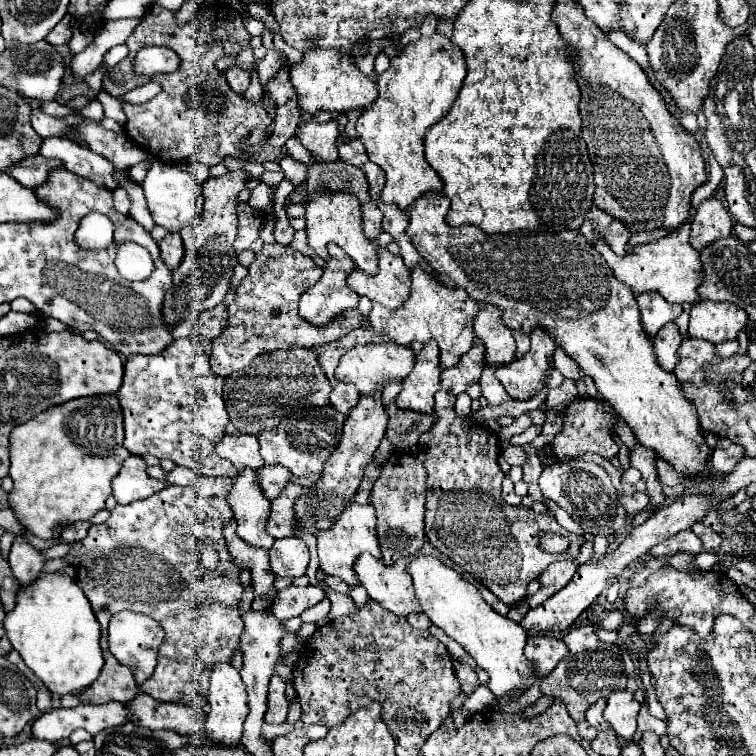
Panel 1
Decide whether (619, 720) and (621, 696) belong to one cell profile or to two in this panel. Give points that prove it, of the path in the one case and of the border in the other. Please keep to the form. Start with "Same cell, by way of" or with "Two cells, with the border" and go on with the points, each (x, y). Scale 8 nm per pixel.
Same cell, by way of (622, 708)

